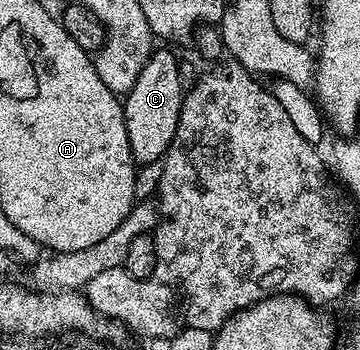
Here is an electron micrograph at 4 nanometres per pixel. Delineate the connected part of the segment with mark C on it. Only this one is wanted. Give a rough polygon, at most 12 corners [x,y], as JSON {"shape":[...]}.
{"shape":[[154,51],[124,93],[129,149],[160,161],[175,138],[182,73]]}

